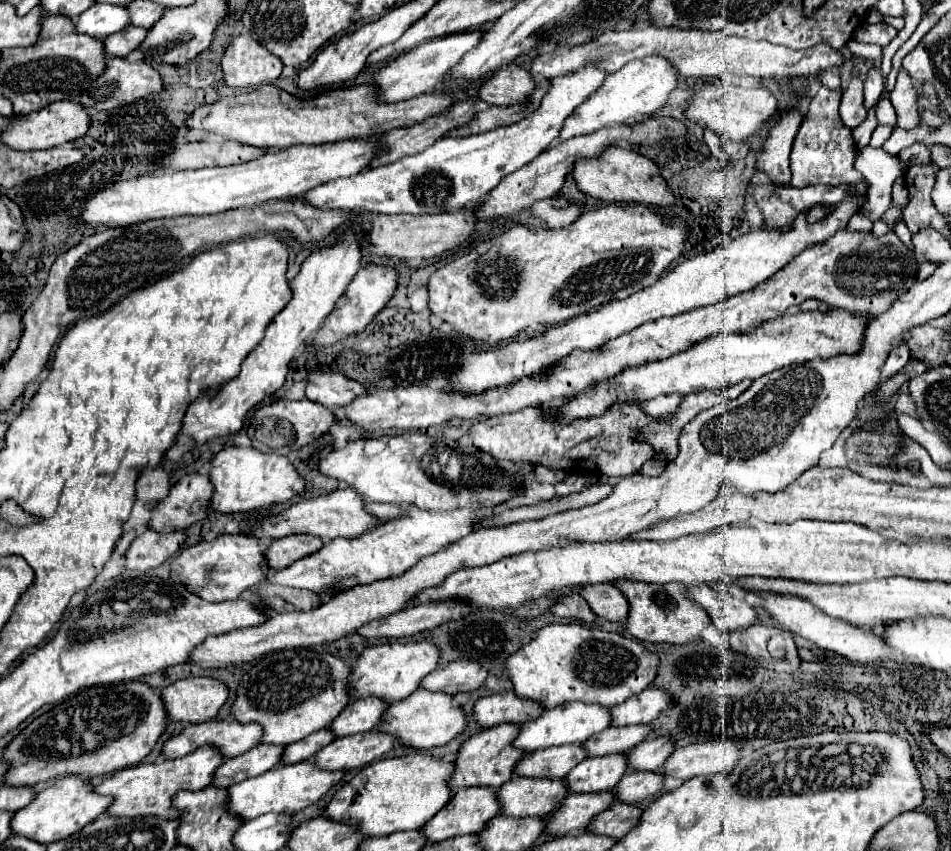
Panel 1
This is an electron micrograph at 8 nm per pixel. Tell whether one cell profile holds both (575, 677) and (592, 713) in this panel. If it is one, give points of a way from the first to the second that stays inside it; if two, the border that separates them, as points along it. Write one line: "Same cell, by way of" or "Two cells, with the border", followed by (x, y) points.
Two cells, with the border (545, 709), (555, 708), (556, 706), (563, 706), (565, 703), (570, 703), (573, 701), (601, 703), (602, 706), (607, 706), (611, 709)

